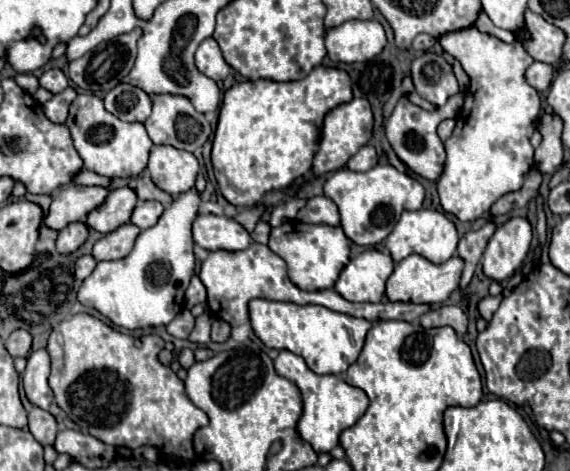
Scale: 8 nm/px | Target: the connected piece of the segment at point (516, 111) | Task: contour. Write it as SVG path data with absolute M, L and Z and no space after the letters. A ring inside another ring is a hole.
M475 26L461 28L455 32L447 32L439 38L441 48L449 52L453 58L457 58L463 66L463 70L469 76L469 88L465 92L465 104L457 118L457 126L451 134L451 138L445 142L445 168L441 178L437 180L439 200L445 212L455 214L461 222L473 222L489 212L489 208L499 200L501 196L515 192L523 186L525 176L535 166L533 160L533 146L529 142L539 116L539 94L533 86L525 80L525 70L533 64L533 58L525 52L525 48L519 42L505 44L503 40L479 32Z

